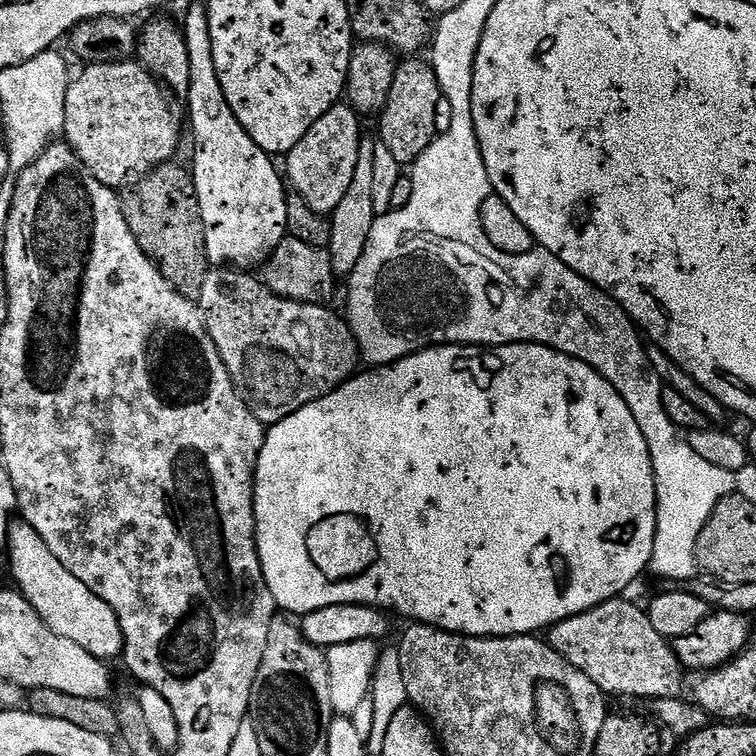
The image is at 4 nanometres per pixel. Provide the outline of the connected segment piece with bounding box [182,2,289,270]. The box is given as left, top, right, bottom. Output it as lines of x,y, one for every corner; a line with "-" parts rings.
200,2
200,4
189,6
188,13
185,14
184,20
182,19
182,31
190,56
190,90
186,101
188,120
192,123
192,164
190,163
190,171
192,173
192,181
196,187
196,193
198,194
198,206
202,210
202,222
206,230
206,254
208,255
208,262
212,266
231,266
237,270
256,270
272,257
277,246
288,236
286,202
288,201
289,193
287,191
284,192
286,184
282,179
281,169
279,172
272,165
275,164
273,157
269,156
267,152
263,152
250,138
250,134
246,134
246,130
240,125
238,118
234,118
234,110
230,110
230,102
226,102
226,94
222,94
222,82
218,82
218,66
214,66
214,50
210,42
210,22
208,21
207,3

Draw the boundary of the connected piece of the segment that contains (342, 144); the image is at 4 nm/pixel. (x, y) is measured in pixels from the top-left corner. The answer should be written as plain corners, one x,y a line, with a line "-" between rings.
344,102
336,104
326,114
322,114
314,126
310,126
306,138
302,138
302,142
298,142
298,146
288,153
287,183
296,187
293,188
295,195
301,196
310,210
331,214
338,202
342,202
354,178
354,166
358,166
358,150
362,139
360,122
361,117
355,109

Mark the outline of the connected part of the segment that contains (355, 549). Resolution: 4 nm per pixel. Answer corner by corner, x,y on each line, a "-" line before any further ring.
438,344
435,348
424,348
420,352
403,356
398,362
382,364
368,371
372,372
361,371
342,387
302,406
302,410
282,418
282,422
273,424
267,429
256,467
254,518
256,519
256,549
262,574
266,586
270,586
270,594
274,594
277,609
284,611
285,608
288,612
307,614
314,610
322,610
326,606
367,604
370,608
378,608
389,614
397,612
398,615
405,616
405,621
429,624
441,628
444,632
457,632
460,636
531,636
543,633
553,624
582,614
602,602
623,597
627,593
624,591
643,572
649,571
656,537
656,479
650,458
650,446
646,446
646,438
642,438
642,430
638,422
634,422
634,414
630,414
630,406
626,406
622,394
618,394
618,390
614,390
614,386
610,386
610,382
606,382
602,374
586,366
586,362
575,360
573,356
562,354
544,344
497,344
495,346

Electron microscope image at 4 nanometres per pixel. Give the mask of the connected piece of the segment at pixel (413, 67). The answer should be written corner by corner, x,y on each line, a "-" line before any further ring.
404,58
397,63
393,86
388,94
388,101
386,101
383,111
378,116
378,121
380,121
379,143
384,144
386,150
390,150
390,154
394,154
394,158
398,158
401,166
415,164
416,159
429,148
438,135
436,119
439,118
440,112
442,116
442,97
438,86
438,78
427,59
416,59
420,58

